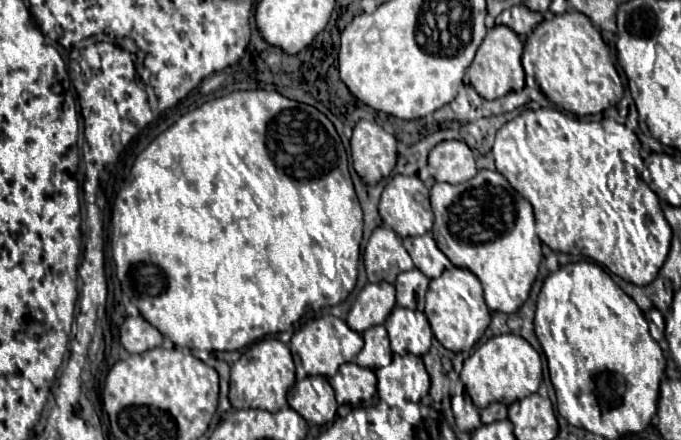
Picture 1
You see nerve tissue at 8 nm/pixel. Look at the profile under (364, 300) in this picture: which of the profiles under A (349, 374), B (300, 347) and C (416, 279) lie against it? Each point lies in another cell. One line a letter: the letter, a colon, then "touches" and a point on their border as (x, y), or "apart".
A: apart
B: touches (352, 328)
C: touches (395, 294)

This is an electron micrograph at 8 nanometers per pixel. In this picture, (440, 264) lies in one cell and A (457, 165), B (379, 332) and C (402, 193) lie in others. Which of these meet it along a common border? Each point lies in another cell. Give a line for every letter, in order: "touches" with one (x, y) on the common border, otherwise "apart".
A: apart
B: apart
C: touches (416, 235)

